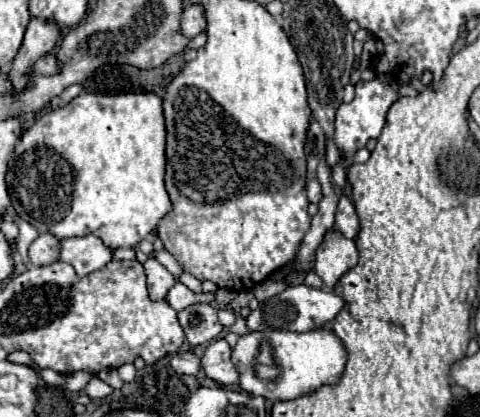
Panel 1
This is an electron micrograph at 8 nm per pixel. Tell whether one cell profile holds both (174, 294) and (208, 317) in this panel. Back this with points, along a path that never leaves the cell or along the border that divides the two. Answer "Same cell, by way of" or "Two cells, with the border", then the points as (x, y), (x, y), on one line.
Two cells, with the border (177, 313), (182, 312), (182, 310), (186, 310), (186, 308), (190, 308), (190, 306), (195, 306), (196, 304), (214, 305)

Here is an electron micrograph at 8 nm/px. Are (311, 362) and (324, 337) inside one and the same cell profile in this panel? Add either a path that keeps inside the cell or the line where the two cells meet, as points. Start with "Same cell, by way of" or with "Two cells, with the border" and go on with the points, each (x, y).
Same cell, by way of (322, 350)

